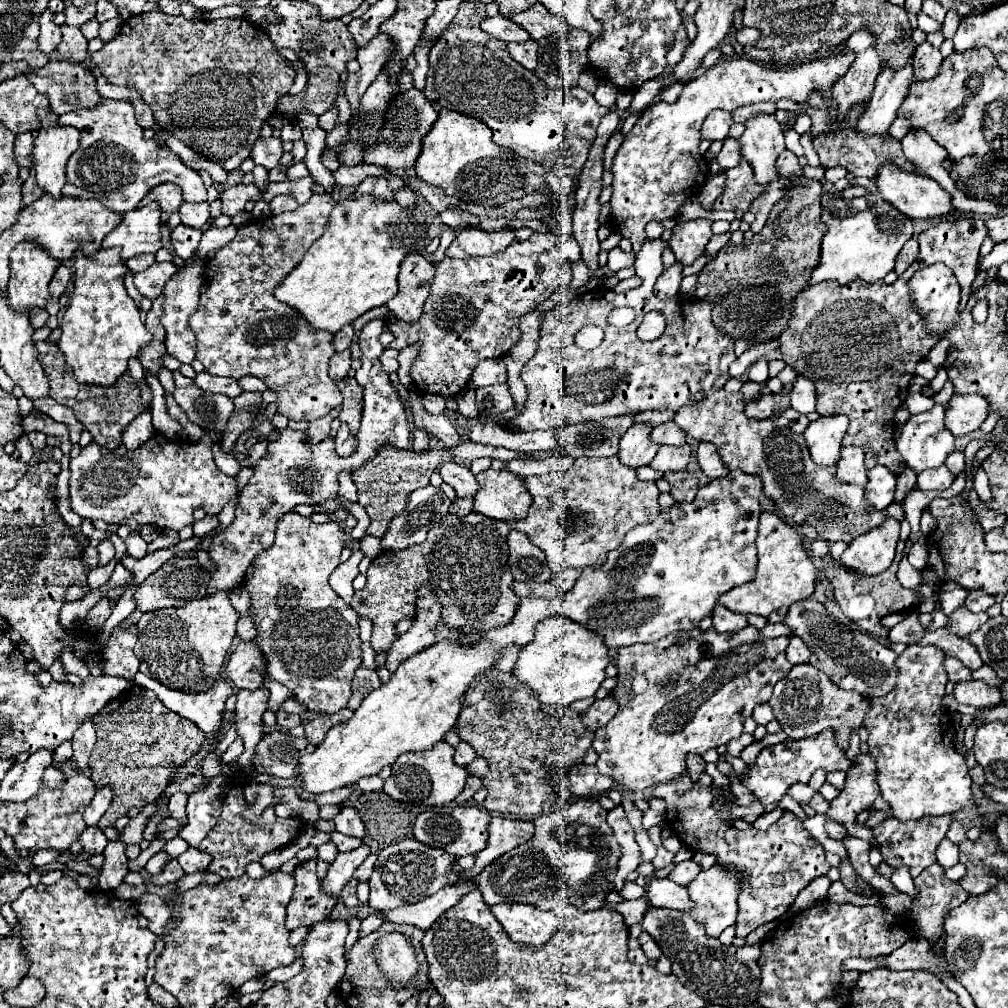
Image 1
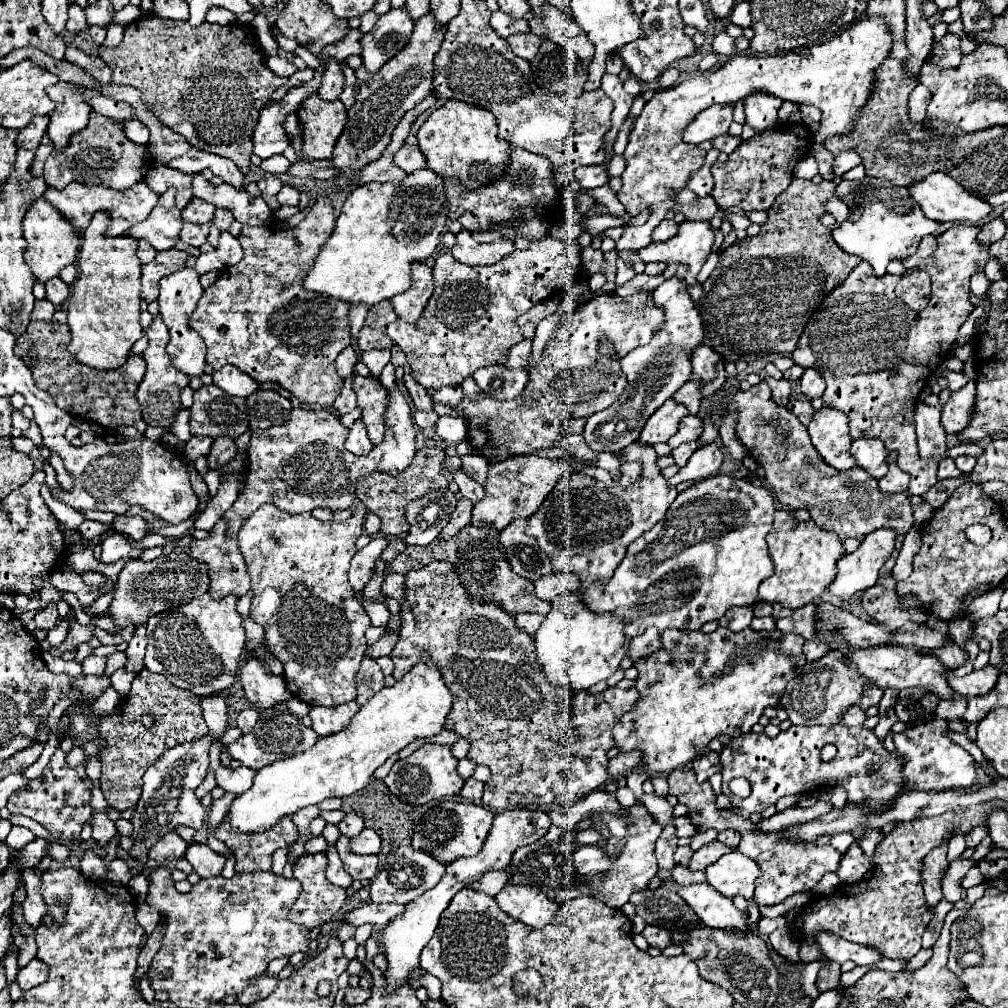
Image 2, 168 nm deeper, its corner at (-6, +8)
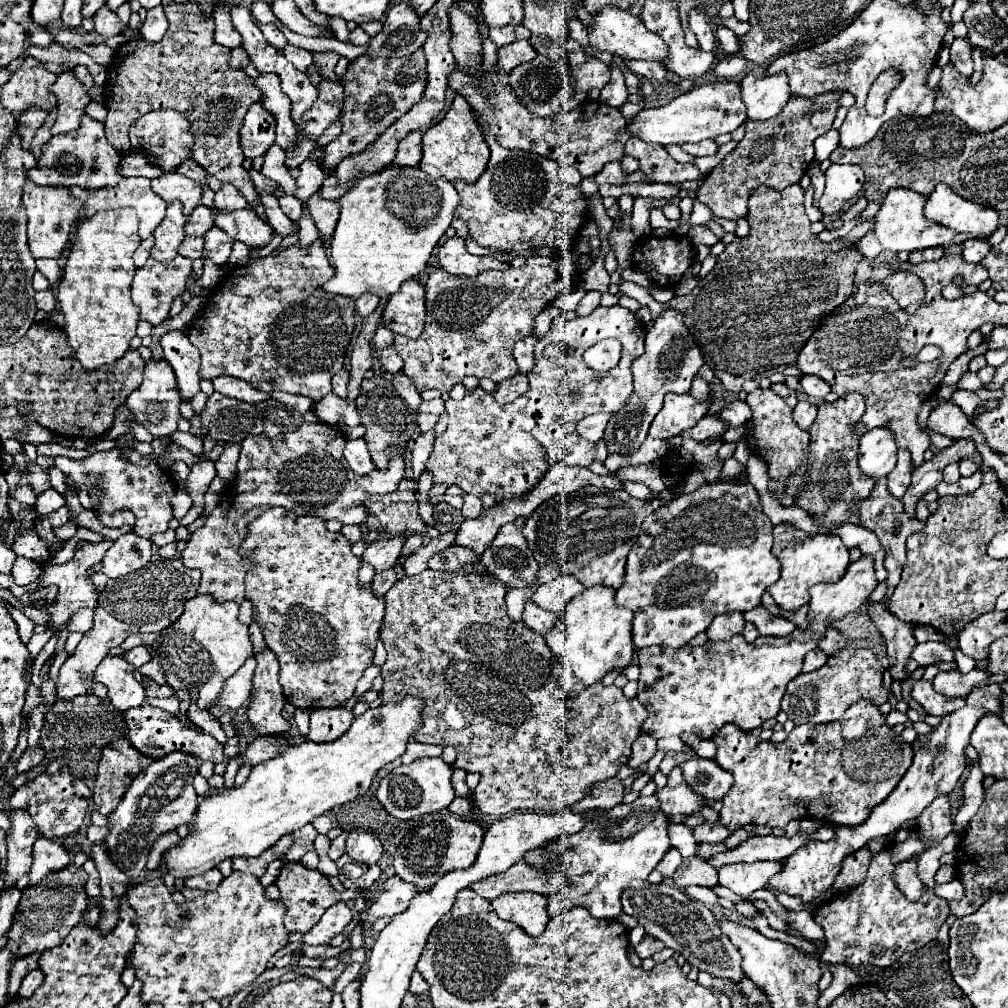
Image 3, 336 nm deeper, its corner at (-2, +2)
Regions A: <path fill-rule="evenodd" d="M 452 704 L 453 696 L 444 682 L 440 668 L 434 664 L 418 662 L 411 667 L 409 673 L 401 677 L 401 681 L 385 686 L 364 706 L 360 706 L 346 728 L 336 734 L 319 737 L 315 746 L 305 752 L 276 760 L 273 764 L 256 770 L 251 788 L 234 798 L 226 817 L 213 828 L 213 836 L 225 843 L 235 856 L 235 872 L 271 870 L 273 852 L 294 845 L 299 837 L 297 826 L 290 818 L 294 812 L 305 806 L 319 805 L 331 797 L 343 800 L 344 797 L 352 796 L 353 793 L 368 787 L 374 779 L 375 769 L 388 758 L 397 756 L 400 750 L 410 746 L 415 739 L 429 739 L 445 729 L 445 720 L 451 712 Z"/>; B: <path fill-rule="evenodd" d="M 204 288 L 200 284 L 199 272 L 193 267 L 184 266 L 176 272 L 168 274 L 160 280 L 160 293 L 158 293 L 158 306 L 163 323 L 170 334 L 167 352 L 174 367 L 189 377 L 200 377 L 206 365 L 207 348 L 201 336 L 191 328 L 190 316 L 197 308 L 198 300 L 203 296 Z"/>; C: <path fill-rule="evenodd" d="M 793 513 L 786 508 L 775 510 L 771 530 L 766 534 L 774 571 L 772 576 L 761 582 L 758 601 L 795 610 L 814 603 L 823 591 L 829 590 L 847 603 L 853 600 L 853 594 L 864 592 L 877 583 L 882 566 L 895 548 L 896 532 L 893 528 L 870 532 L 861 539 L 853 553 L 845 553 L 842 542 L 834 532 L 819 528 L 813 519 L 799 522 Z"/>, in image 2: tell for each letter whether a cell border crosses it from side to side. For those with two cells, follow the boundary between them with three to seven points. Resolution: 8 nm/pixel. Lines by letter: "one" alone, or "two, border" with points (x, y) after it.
A: two, border (289, 816), (283, 815), (263, 832), (234, 831), (229, 826), (227, 817)
B: one
C: two, border (845, 554), (835, 564), (835, 576), (828, 589)

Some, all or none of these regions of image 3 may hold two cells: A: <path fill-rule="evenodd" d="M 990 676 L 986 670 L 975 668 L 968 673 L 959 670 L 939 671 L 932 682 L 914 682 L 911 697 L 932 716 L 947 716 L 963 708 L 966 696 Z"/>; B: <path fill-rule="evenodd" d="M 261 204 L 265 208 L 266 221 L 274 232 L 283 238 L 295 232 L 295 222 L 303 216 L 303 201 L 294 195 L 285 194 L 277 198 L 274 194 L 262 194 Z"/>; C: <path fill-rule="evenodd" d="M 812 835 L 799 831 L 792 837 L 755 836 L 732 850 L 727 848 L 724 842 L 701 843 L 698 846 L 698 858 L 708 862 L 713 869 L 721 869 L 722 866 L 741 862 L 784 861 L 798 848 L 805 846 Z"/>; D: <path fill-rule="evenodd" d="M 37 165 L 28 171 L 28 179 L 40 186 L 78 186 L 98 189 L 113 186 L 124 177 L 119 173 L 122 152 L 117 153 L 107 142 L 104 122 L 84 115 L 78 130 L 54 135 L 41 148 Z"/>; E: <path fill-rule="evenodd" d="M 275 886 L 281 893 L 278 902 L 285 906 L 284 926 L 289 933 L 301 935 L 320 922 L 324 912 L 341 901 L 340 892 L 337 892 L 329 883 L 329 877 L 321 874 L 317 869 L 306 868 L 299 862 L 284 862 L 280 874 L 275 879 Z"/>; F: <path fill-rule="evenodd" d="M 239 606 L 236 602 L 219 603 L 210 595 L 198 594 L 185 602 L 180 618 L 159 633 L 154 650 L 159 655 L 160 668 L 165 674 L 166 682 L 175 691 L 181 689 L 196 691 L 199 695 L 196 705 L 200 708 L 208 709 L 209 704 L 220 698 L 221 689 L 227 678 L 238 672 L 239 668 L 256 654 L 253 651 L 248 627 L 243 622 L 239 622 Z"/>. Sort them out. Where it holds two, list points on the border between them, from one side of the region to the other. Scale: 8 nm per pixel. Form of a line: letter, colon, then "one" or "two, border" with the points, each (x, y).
A: two, border (932, 682), (932, 687), (938, 693), (951, 697), (965, 697)
B: two, border (278, 199), (280, 209), (293, 222)
C: two, border (730, 849), (716, 852), (709, 859), (708, 863)
D: one
E: one
F: one

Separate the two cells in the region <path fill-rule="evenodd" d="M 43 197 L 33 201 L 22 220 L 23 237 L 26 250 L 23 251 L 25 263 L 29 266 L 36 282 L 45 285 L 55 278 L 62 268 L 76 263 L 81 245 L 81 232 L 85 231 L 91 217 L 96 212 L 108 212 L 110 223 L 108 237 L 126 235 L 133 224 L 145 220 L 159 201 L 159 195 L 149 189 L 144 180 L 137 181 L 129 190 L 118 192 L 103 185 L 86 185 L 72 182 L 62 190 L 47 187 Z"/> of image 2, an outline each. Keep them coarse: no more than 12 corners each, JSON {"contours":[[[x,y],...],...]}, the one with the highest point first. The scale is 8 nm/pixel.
{"contours":[[[144,180],[118,192],[72,182],[49,201],[80,232],[108,212],[108,237],[126,235],[159,201]],[[49,201],[22,220],[23,258],[45,285],[76,263],[81,232]]]}

